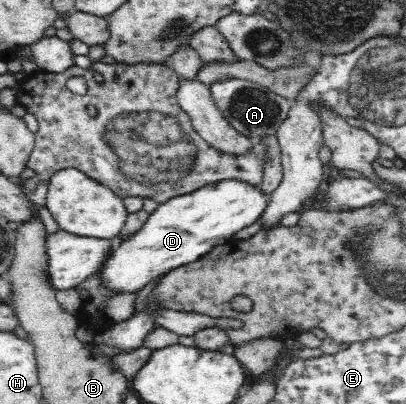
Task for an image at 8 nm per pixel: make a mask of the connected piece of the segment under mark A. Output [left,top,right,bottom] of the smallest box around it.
[210,79,293,141]

